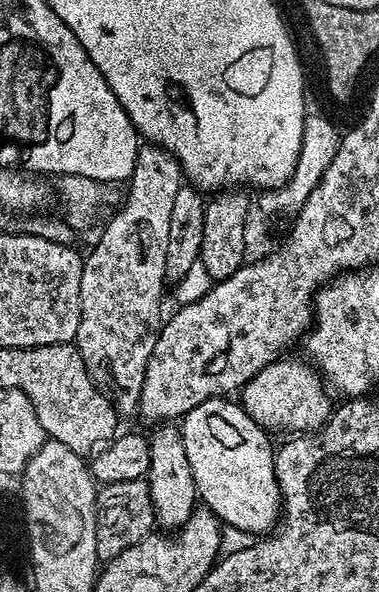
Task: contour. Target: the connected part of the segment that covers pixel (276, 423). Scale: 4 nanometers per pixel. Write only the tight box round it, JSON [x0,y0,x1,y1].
[243,360,333,435]

